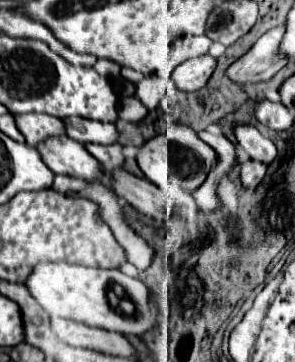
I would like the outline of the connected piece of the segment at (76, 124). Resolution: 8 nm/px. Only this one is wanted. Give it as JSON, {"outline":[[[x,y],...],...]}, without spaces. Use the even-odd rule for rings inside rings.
{"outline":[[[67,118],[63,120],[67,126],[67,136],[85,144],[85,142],[97,142],[97,144],[115,144],[119,138],[119,130],[115,124],[105,122],[93,122],[85,118]]]}

